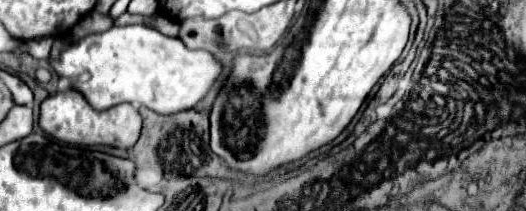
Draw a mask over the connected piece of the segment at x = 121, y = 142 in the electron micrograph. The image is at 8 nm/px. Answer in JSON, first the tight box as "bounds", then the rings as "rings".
{"bounds":[40,90,142,148],"rings":[[[76,90],[58,92],[54,96],[48,96],[40,106],[40,128],[50,134],[52,138],[66,142],[66,144],[80,144],[80,146],[114,146],[114,148],[132,148],[136,140],[140,138],[142,118],[138,110],[134,110],[132,104],[118,104],[110,110],[98,112],[94,110],[86,98]]]}

